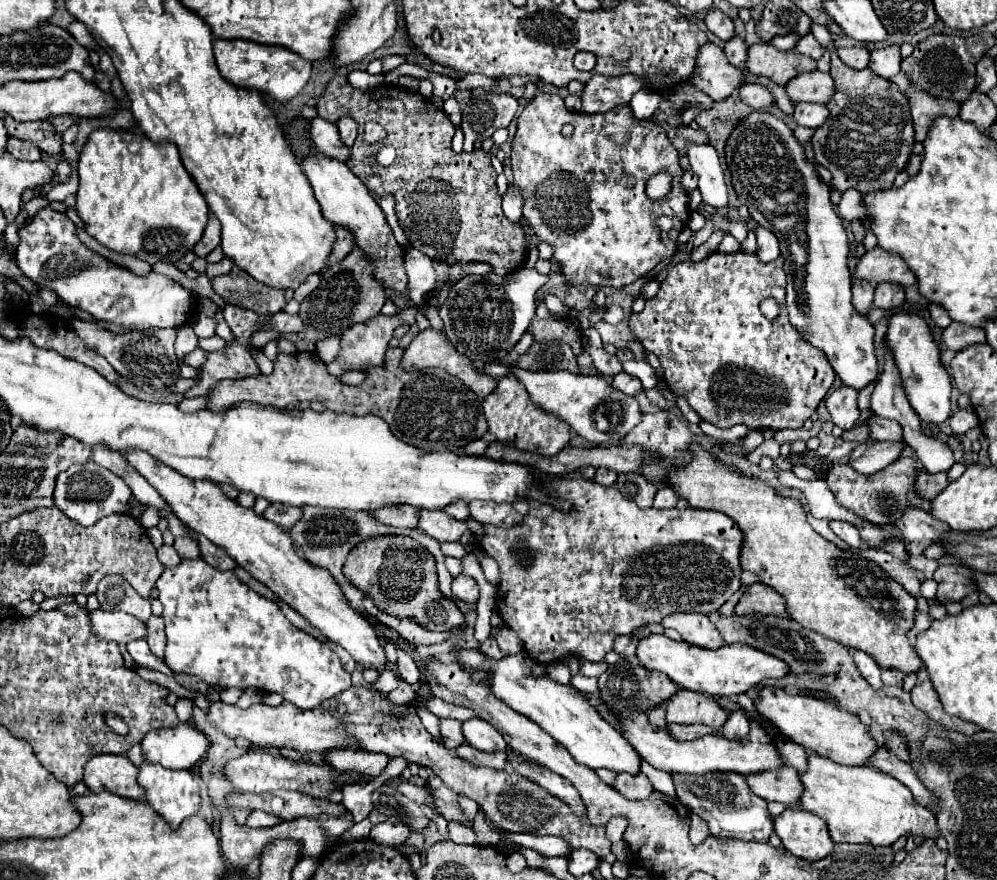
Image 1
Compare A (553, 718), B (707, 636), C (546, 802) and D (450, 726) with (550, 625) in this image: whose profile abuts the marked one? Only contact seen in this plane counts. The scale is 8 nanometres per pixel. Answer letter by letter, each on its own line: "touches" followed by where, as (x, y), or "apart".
A: touches (527, 654)
B: touches (686, 611)
C: apart
D: apart

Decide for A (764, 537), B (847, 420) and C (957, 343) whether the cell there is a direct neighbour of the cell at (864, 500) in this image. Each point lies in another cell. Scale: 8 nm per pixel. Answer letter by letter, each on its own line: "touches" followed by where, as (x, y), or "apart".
A: apart
B: apart
C: apart

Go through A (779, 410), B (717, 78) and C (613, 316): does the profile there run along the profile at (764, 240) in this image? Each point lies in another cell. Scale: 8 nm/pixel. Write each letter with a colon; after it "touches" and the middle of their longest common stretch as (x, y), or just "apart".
A: touches (765, 261)
B: apart
C: apart

